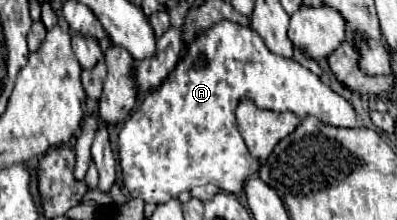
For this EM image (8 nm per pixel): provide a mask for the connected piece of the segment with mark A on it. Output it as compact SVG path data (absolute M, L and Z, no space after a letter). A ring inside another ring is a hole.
M223 20L189 46L167 82L149 92L149 98L143 98L137 112L123 124L119 164L129 194L155 204L165 204L181 192L205 184L215 184L229 194L243 194L247 178L259 170L259 160L249 154L236 122L235 110L243 98L275 112L289 110L299 118L313 114L329 126L357 126L351 102L323 84L319 76L295 60L269 52L253 28Z

